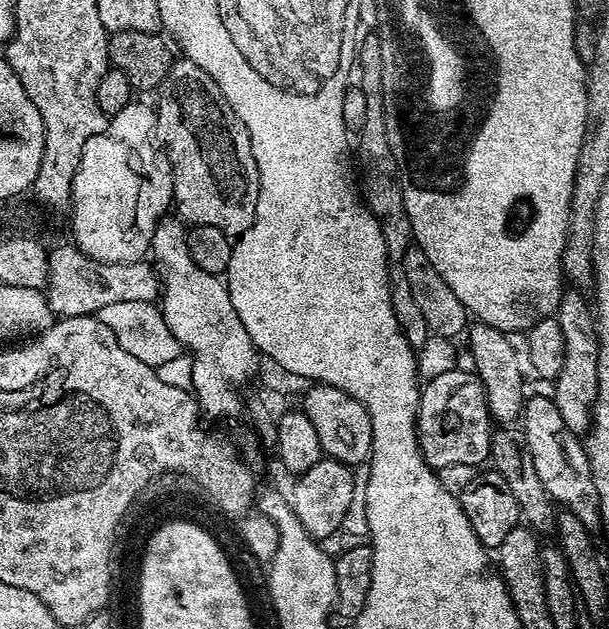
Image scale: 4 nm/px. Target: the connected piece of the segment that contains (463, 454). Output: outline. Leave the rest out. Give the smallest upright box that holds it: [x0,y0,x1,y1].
[417,368,491,468]

